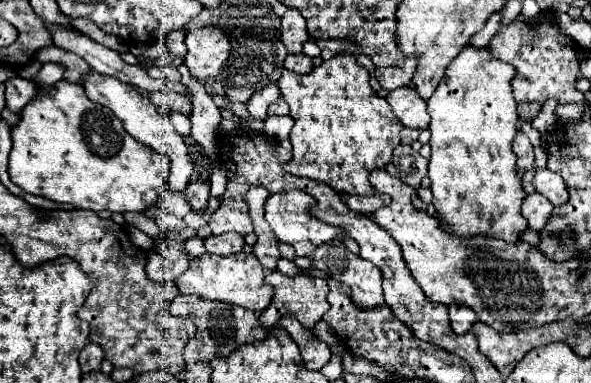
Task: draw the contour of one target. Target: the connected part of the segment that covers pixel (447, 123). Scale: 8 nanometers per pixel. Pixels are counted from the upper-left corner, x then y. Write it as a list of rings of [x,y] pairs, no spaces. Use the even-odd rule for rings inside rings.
[[[464,47],[458,57],[448,65],[444,79],[428,99],[430,123],[430,181],[432,181],[432,203],[436,207],[436,217],[440,227],[458,237],[488,235],[494,239],[504,239],[506,243],[520,241],[520,235],[528,229],[526,219],[520,213],[520,205],[526,197],[522,181],[516,169],[516,155],[512,151],[512,141],[516,137],[516,101],[512,97],[510,81],[514,69],[490,55],[488,49]]]

